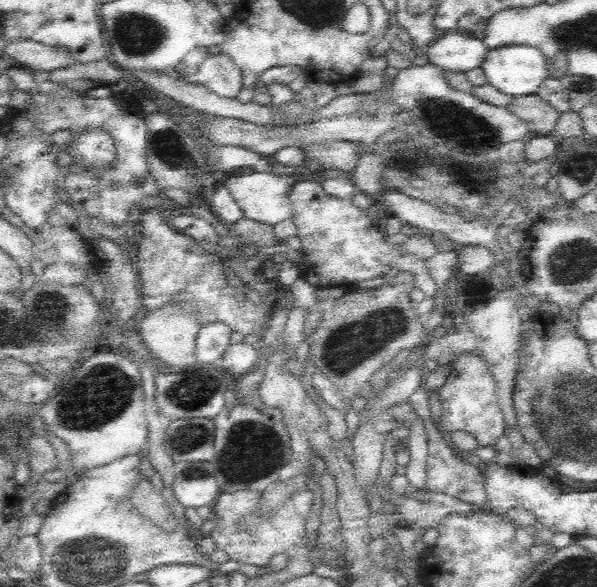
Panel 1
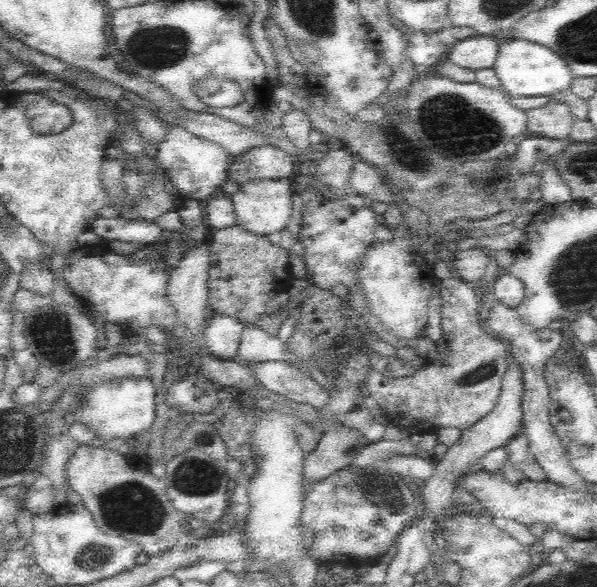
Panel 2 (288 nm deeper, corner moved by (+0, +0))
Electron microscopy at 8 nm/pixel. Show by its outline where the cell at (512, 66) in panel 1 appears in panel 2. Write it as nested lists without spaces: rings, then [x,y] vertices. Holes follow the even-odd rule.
[[[520,38],[500,44],[494,70],[502,82],[502,90],[510,96],[550,96],[556,94],[556,90],[568,90],[576,78],[572,76],[568,64],[552,50]]]

